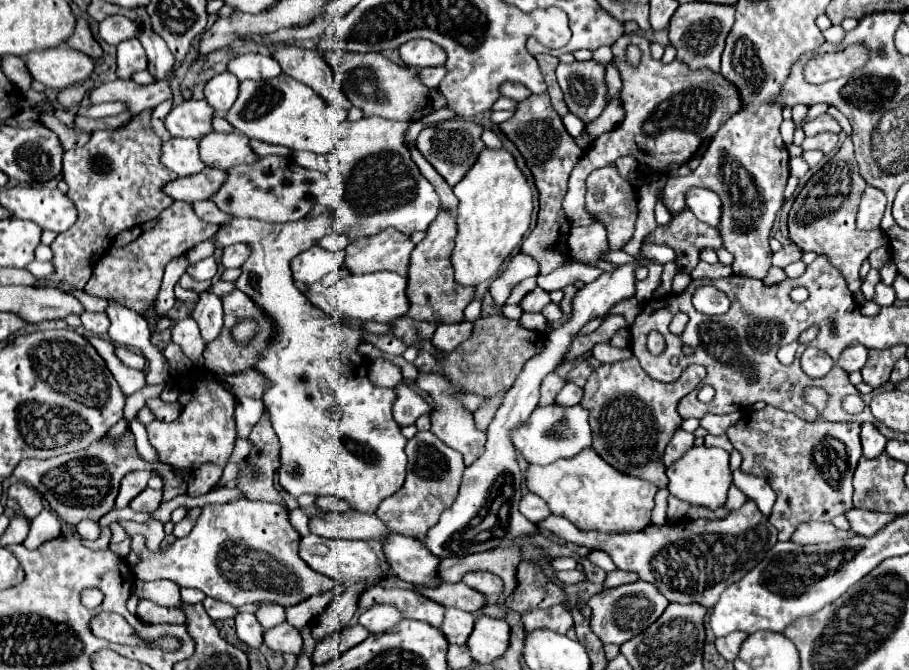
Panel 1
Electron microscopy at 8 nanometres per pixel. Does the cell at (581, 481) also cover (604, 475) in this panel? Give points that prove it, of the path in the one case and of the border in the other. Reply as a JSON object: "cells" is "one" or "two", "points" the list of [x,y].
{"cells":"one","points":[[594,487]]}

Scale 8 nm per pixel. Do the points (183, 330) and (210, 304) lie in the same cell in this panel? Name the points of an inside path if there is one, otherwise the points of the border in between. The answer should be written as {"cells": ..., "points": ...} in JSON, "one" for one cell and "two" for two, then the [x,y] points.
{"cells":"two","points":[[189,317],[196,321],[198,327],[200,328],[201,334],[203,335],[204,341],[207,344]]}

